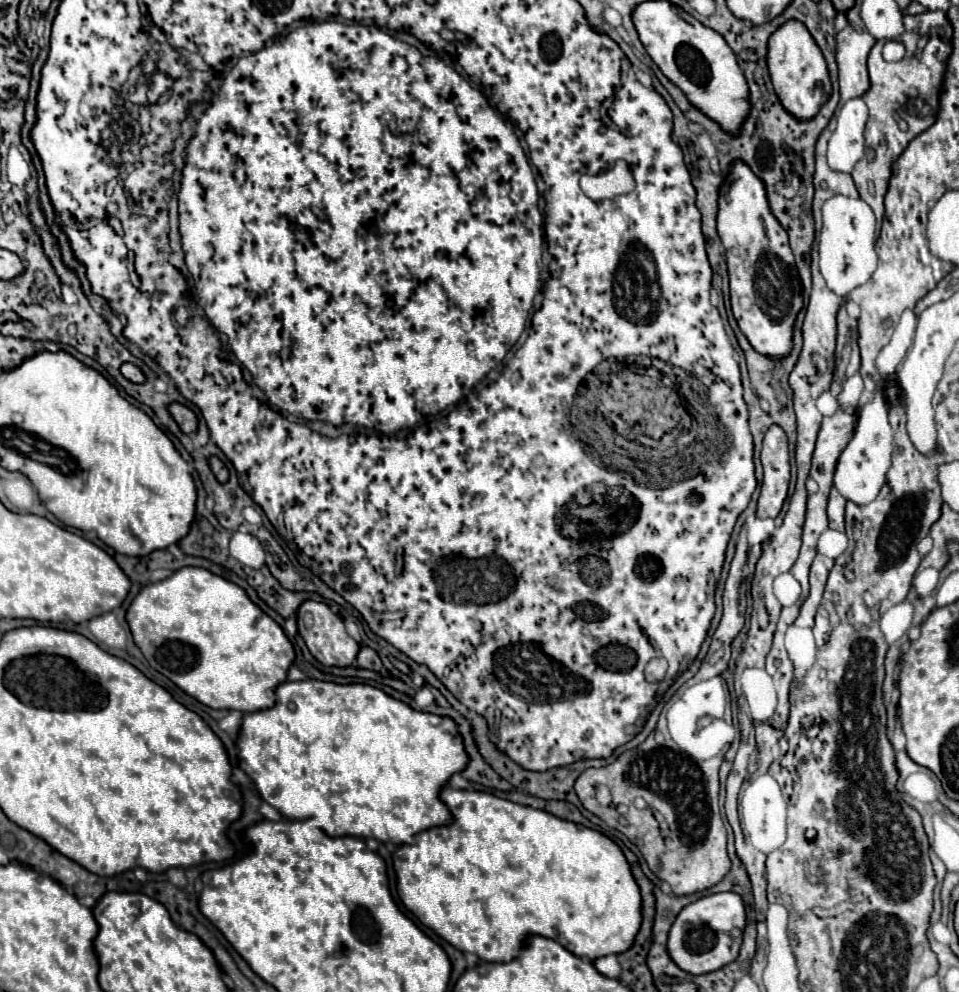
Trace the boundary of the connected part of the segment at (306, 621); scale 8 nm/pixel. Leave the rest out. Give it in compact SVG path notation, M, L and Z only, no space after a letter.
M305 600L297 610L297 628L301 638L305 640L309 652L325 666L355 666L359 644L347 634L343 620L331 612L331 608L323 602Z

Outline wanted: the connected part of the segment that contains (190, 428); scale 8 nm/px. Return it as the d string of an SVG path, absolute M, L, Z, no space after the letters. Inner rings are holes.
M171 404L169 412L171 412L171 416L175 418L175 422L179 424L179 428L185 434L193 434L197 430L197 416L187 406L183 406L183 404Z

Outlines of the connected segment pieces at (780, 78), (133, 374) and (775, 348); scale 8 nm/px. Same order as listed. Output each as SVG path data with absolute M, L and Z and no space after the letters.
M787 22L787 26L781 26L773 36L771 36L771 46L767 54L767 64L769 64L769 74L771 82L775 88L775 94L781 102L781 106L797 120L807 122L817 116L821 106L827 102L831 96L831 80L827 72L825 58L815 46L815 40L811 34L807 34L807 28L801 22Z
M123 364L123 366L121 366L121 374L123 374L127 380L135 382L135 384L143 384L143 382L145 382L145 374L143 374L135 364Z
M735 162L727 182L721 186L717 232L729 266L731 308L741 332L759 354L777 360L789 356L793 348L793 326L803 308L803 288L787 232L775 222L767 206L763 182L743 162Z

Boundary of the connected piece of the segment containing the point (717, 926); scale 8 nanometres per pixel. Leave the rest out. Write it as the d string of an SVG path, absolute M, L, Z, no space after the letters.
M719 892L703 896L685 906L669 932L669 954L673 962L689 974L707 974L731 964L739 956L743 930L747 924L745 902L735 892Z

